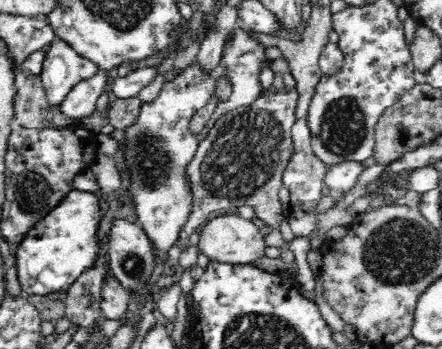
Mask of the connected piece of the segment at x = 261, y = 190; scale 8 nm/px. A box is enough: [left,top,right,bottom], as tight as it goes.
[182,90,297,251]

